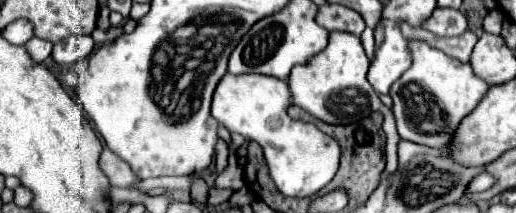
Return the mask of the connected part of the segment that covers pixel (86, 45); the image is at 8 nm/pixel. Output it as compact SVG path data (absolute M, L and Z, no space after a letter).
M71 36L53 46L51 58L57 64L75 64L83 58L89 58L93 48L91 36Z

